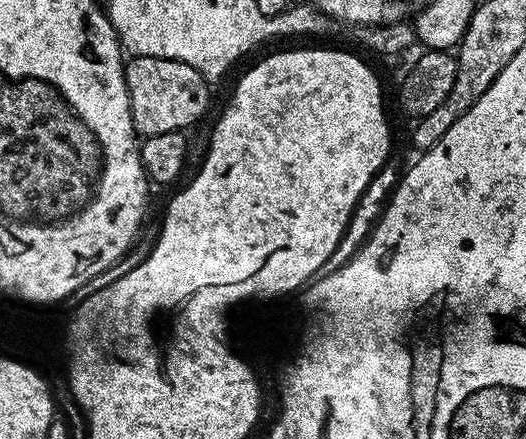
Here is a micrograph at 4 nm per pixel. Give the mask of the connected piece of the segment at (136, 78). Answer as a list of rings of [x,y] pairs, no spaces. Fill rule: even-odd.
[[[133,56],[125,66],[125,85],[131,102],[133,130],[141,138],[189,130],[209,108],[210,81],[199,70],[187,66],[187,62]]]

